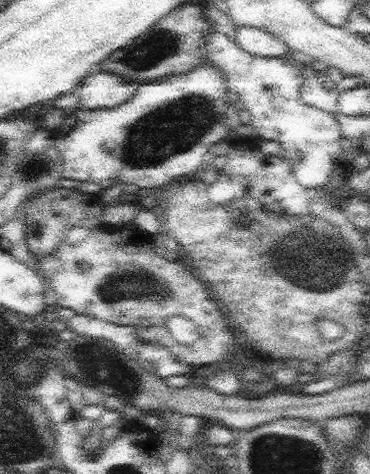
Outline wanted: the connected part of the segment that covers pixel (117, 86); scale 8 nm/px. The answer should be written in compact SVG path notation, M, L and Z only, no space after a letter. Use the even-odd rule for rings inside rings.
M97 69L81 82L75 93L82 110L112 109L134 97L138 86L130 78Z

